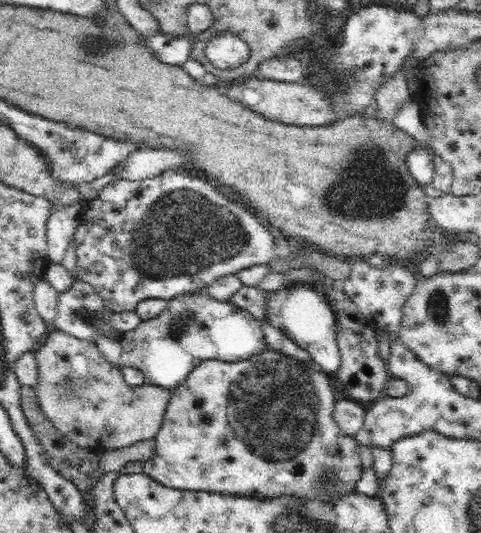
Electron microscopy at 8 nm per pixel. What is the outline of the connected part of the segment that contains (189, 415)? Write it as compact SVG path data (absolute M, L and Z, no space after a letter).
M266 349L258 355L242 361L206 360L194 369L185 383L181 383L173 390L171 400L164 426L155 437L154 455L143 462L144 474L149 475L166 488L192 493L220 494L222 497L258 499L258 501L274 502L280 501L282 498L294 498L294 501L300 501L303 505L315 503L319 509L324 506L336 506L341 499L348 498L357 490L357 483L361 480L365 470L360 461L360 449L354 442L354 438L344 436L342 430L336 425L333 418L335 400L330 389L330 382L328 382L328 375L316 366L300 363L300 361L272 349L270 351Z

